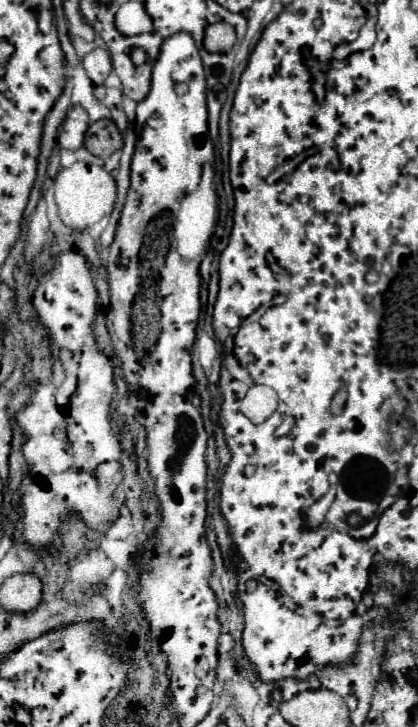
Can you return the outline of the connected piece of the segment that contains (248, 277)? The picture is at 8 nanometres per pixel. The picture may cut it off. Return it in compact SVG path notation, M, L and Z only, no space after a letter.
M228 243L228 247L222 251L220 259L220 293L218 301L214 305L214 311L220 311L220 323L214 323L214 331L220 341L228 337L228 331L232 327L240 327L240 323L250 317L260 305L270 303L274 295L278 293L292 293L288 291L288 275L274 275L270 273L270 267L266 263L268 249L264 243L252 243L252 245L240 245L240 243Z

